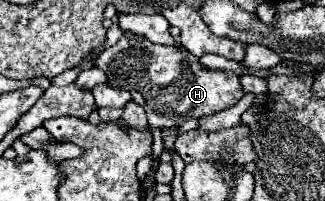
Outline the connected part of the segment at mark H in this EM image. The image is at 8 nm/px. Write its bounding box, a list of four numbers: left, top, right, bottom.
[96,35,244,129]

